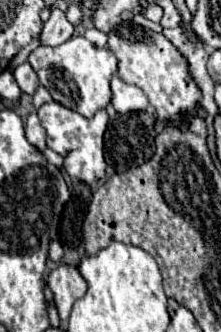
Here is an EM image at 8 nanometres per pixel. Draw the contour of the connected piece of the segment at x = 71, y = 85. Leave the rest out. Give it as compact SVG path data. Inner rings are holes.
M82 35L68 39L58 47L40 45L28 55L28 63L54 101L76 109L84 117L92 117L98 109L110 103L110 77L116 73L116 57L110 49L100 49Z

